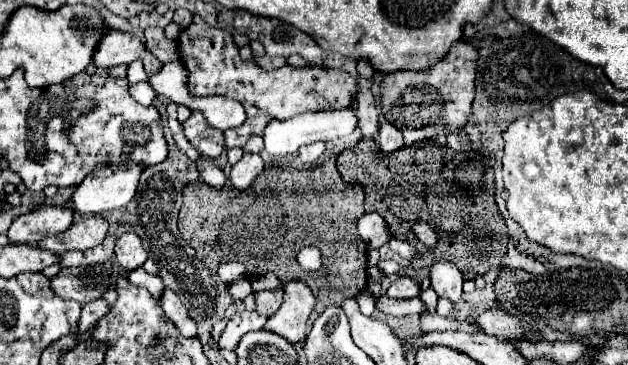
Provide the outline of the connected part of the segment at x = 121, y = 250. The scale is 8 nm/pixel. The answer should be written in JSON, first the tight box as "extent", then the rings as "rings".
{"extent":[116,233,148,271],"rings":[[[124,233],[116,241],[116,259],[118,265],[126,271],[134,271],[144,265],[148,259],[148,253],[142,247],[142,241],[136,237],[135,233]]]}

